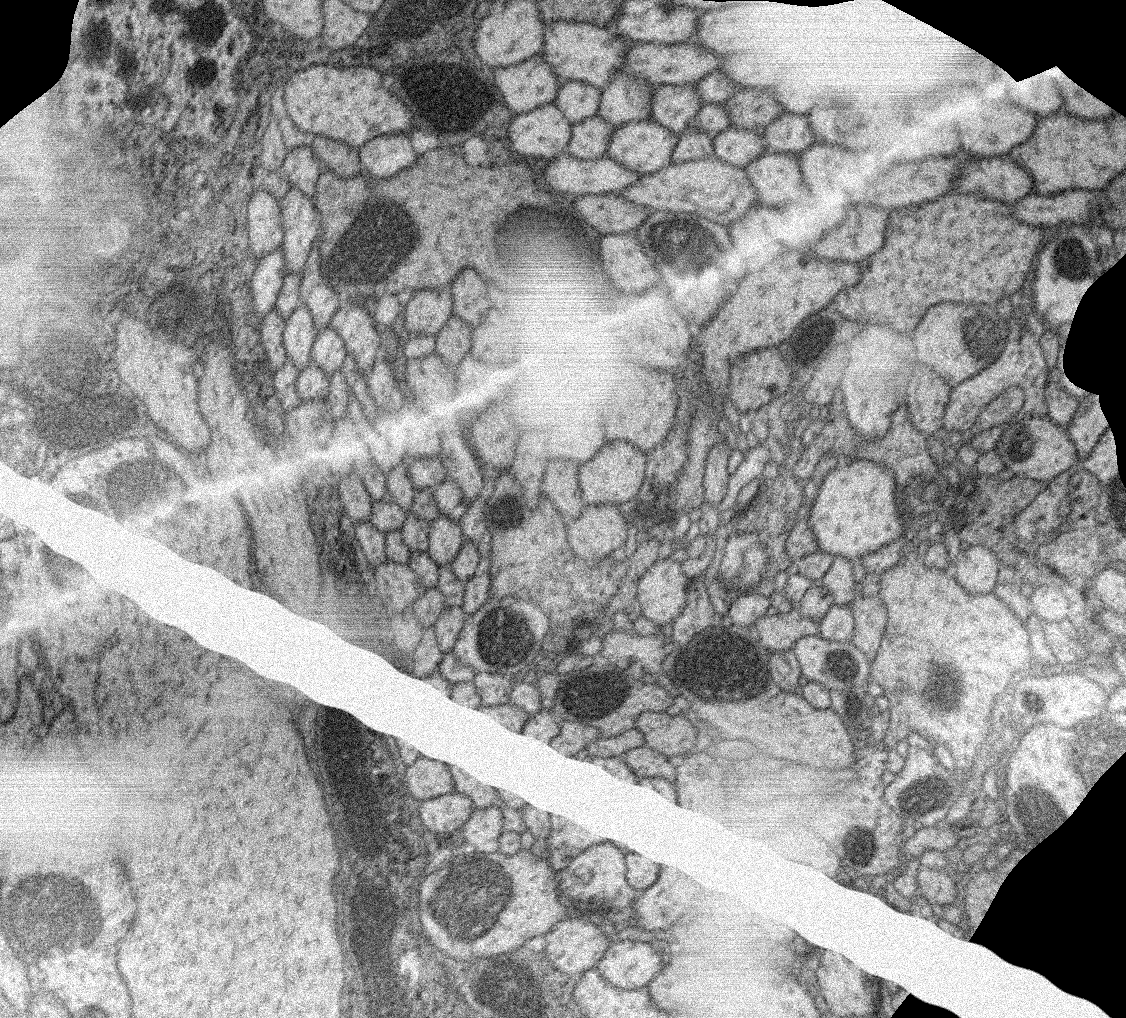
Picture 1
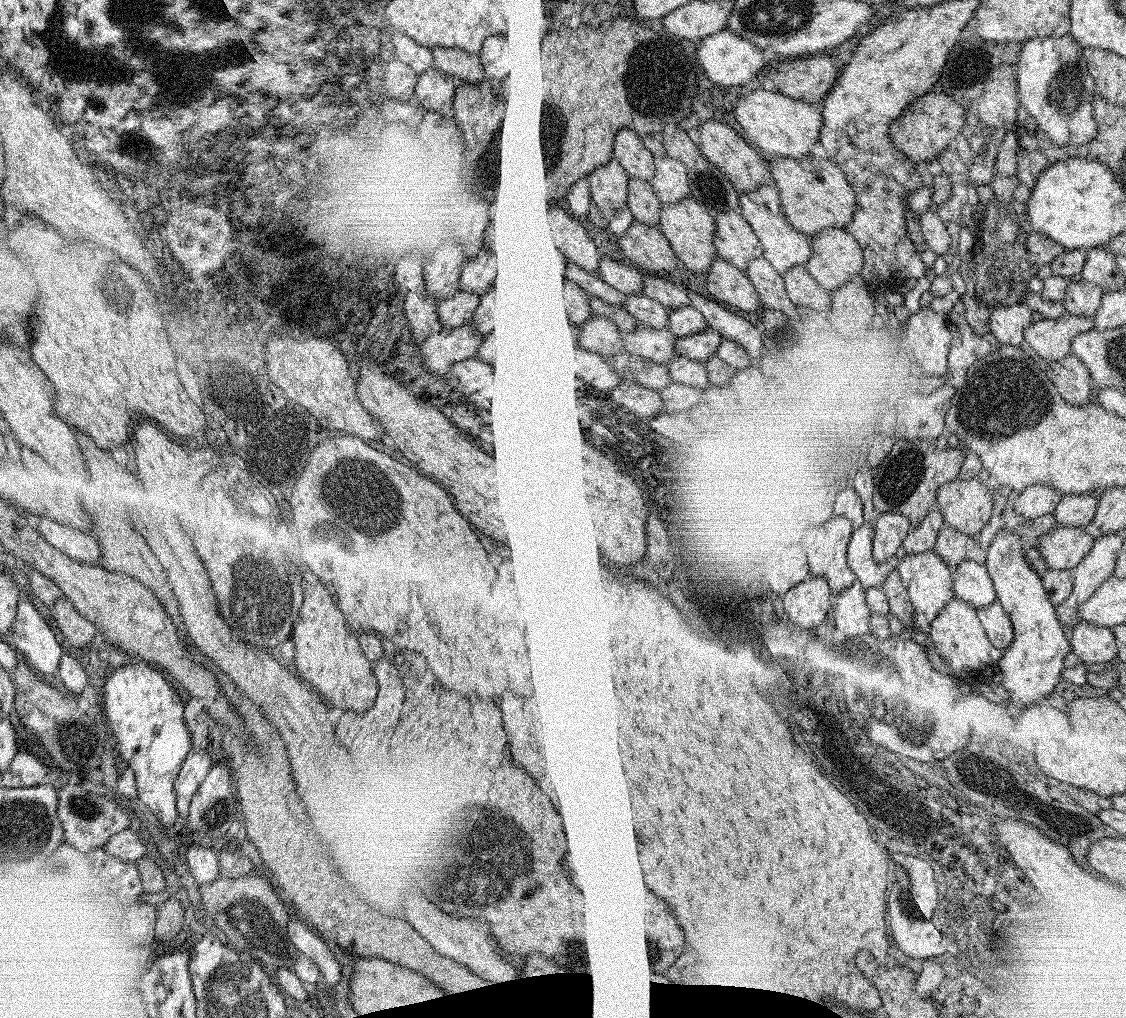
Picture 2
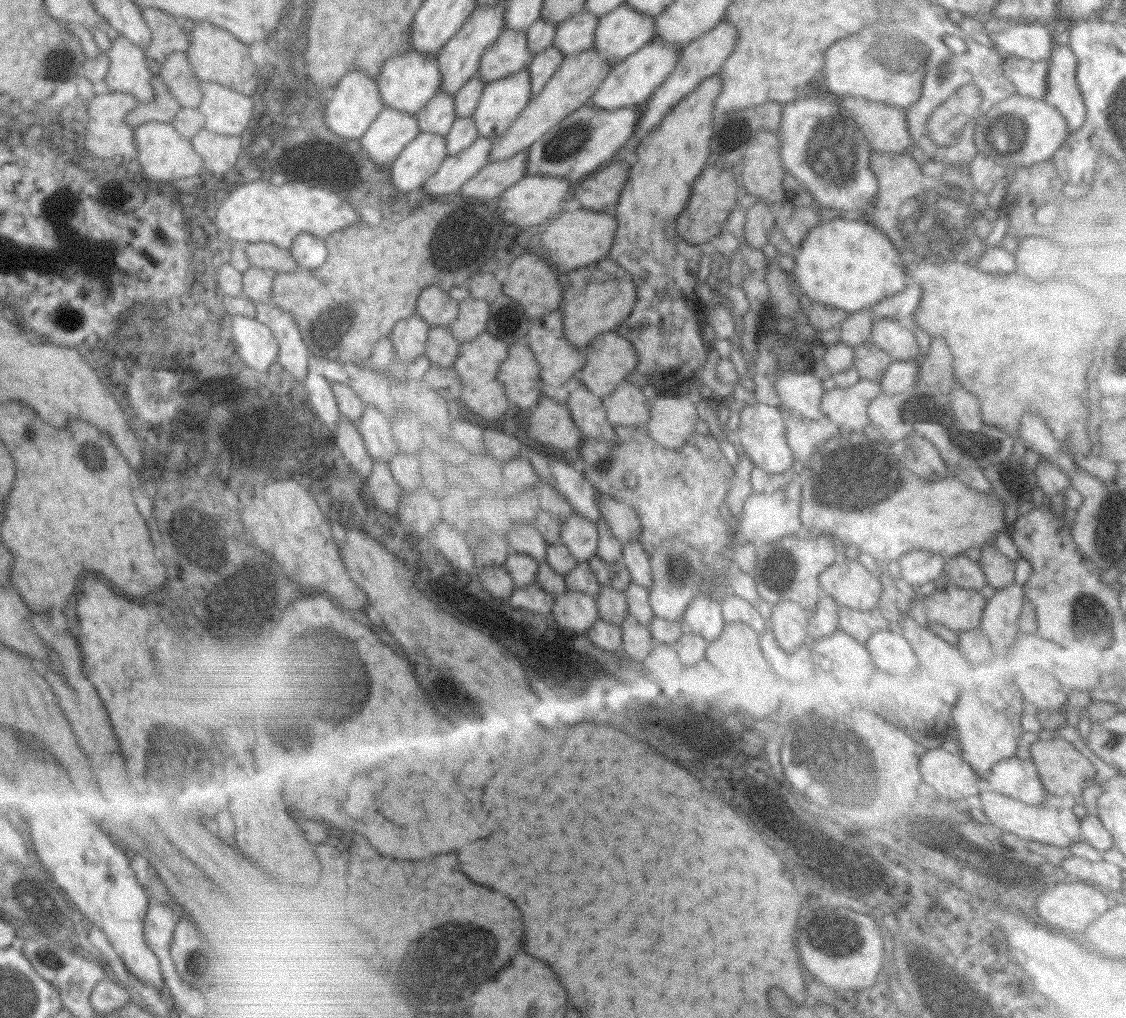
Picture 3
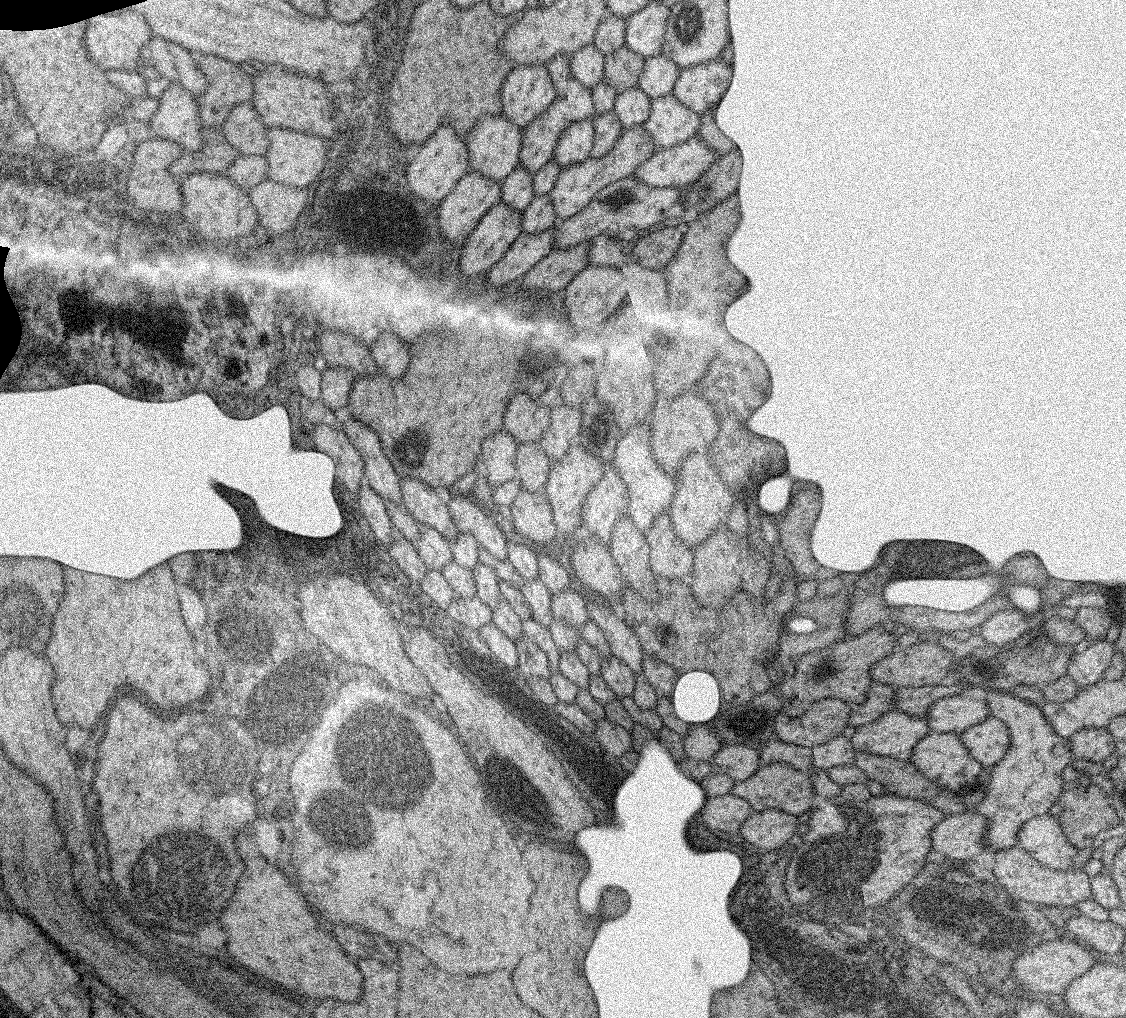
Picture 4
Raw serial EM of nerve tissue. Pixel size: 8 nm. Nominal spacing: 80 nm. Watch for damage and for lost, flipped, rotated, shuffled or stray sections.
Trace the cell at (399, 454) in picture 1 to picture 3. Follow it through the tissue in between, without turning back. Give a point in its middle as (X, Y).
(491, 509)

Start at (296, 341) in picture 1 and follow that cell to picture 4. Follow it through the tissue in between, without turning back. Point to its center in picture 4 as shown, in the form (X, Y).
(433, 549)

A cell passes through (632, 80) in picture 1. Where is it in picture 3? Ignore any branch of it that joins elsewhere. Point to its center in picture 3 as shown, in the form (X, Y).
(467, 97)

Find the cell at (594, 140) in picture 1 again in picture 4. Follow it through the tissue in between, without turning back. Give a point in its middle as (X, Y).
(539, 215)

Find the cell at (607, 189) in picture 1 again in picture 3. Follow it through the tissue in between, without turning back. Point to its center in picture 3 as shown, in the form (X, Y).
(458, 170)

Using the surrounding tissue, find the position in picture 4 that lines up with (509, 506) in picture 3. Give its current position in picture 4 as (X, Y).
(554, 623)

